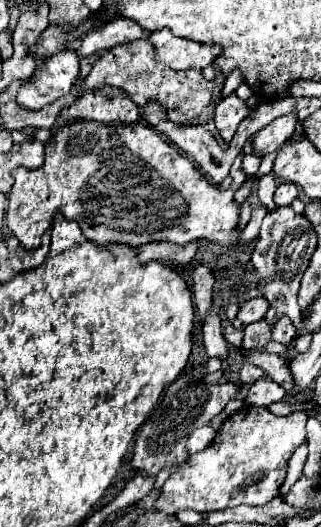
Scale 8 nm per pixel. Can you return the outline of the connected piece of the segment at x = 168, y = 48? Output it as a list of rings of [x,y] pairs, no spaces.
[[[167,28],[151,32],[147,40],[151,46],[155,46],[157,62],[175,70],[203,70],[221,52],[219,46],[207,46],[187,38],[177,38]]]

